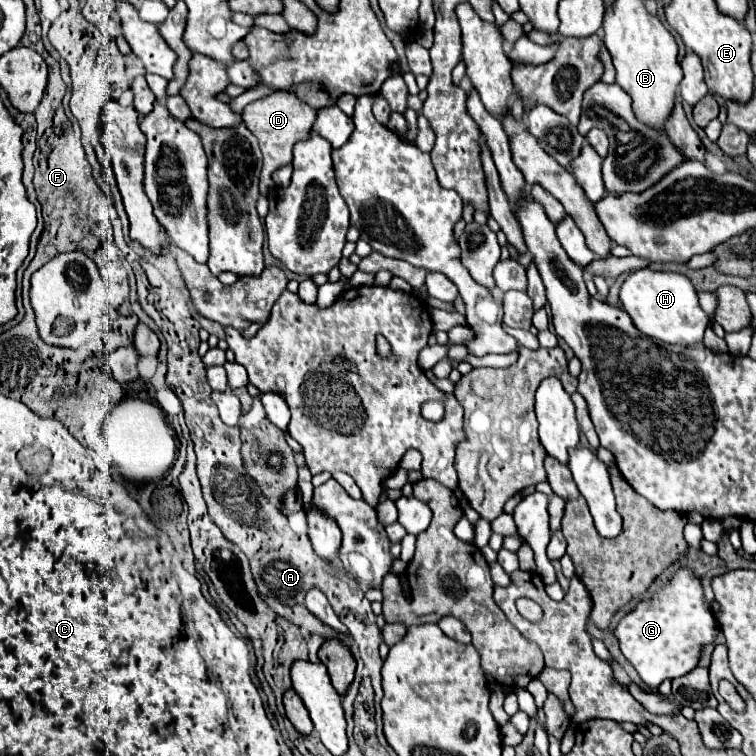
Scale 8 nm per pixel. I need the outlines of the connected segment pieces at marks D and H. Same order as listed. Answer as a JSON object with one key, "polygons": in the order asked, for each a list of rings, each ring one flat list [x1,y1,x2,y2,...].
{"polygons":[[[276,91,276,93,270,93,268,97,262,97,246,105,246,109,242,111,242,119,246,121,246,127,254,133,254,137,260,143,260,149,264,155,264,167,260,173,260,193,268,195,268,191,274,189,272,173,278,167,288,165,292,161,292,143,296,143,296,139,304,139,304,135,310,133,312,119,316,119,316,109,300,101,294,93]],[[652,269,632,271,620,289,620,301,624,305,624,311,632,317,634,325,652,339,684,347,702,343,704,339,708,317,702,311,698,295,686,275]]]}

